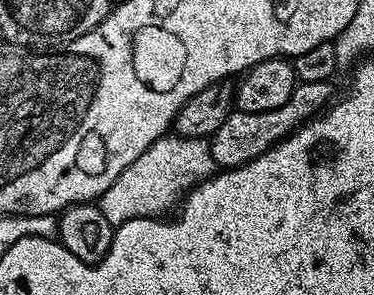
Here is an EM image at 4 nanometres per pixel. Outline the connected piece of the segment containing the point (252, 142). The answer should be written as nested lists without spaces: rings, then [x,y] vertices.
[[[327,82],[295,83],[292,98],[284,102],[284,106],[276,106],[276,110],[260,110],[259,112],[244,112],[231,110],[228,118],[220,122],[220,130],[209,137],[210,153],[219,169],[240,168],[252,158],[264,154],[282,139],[295,132],[307,120],[313,120],[319,112],[331,103],[331,85]]]

